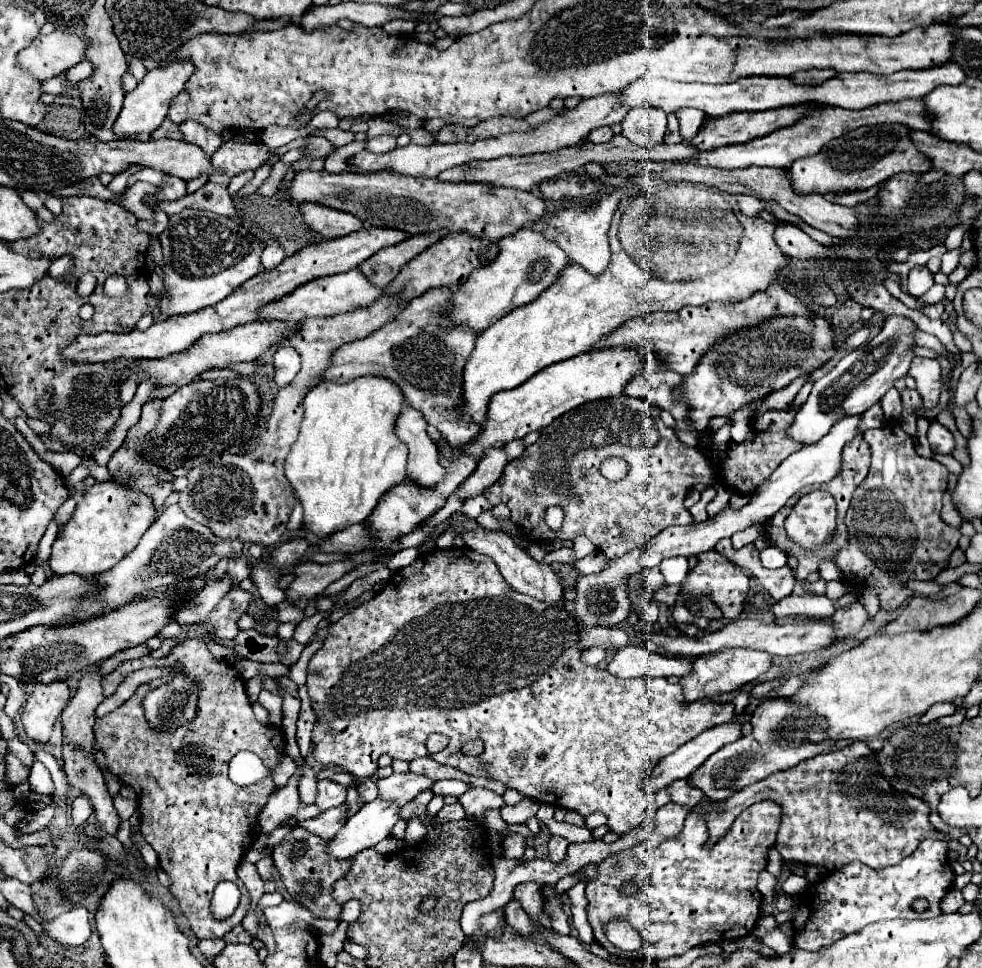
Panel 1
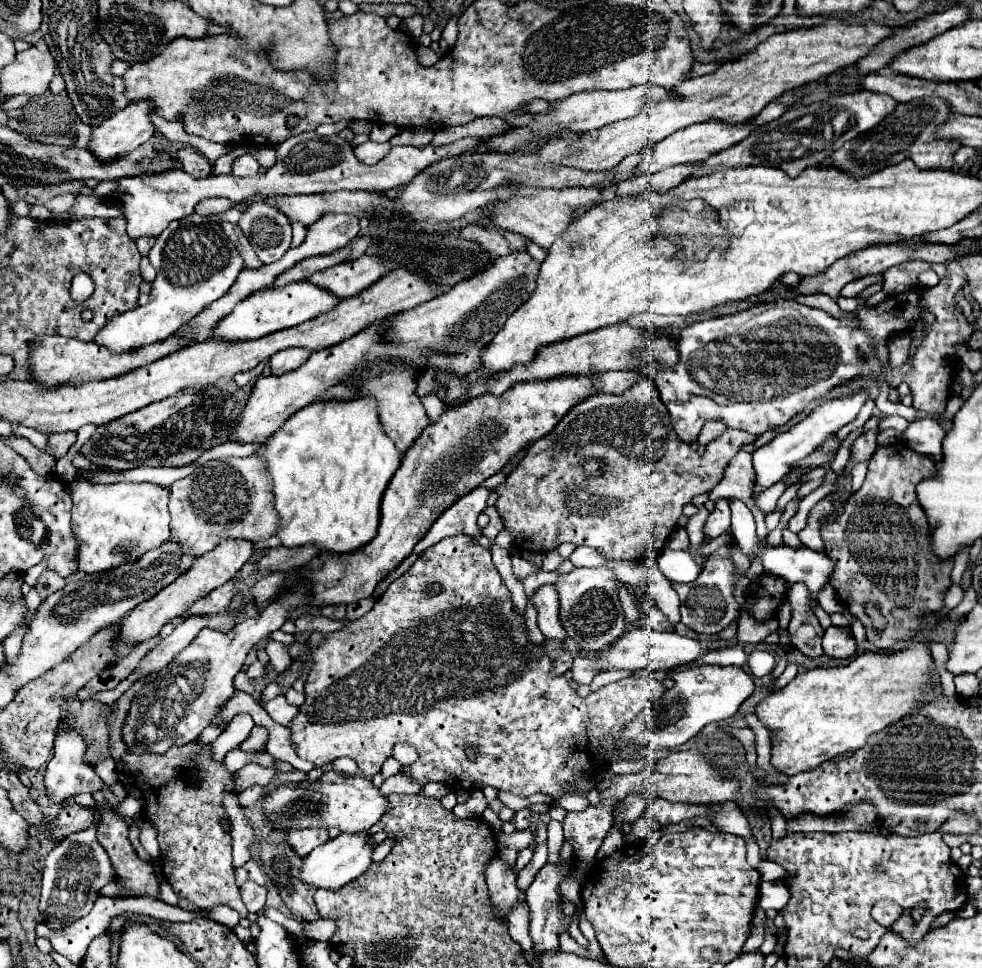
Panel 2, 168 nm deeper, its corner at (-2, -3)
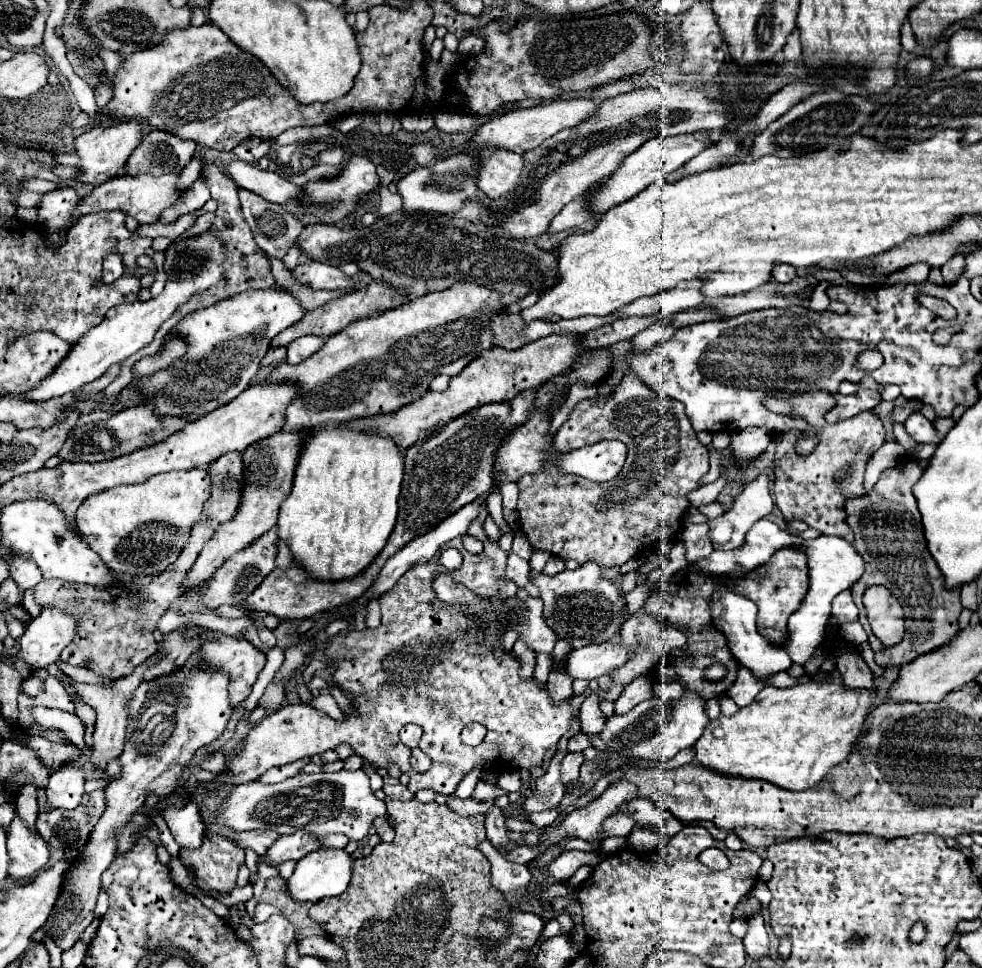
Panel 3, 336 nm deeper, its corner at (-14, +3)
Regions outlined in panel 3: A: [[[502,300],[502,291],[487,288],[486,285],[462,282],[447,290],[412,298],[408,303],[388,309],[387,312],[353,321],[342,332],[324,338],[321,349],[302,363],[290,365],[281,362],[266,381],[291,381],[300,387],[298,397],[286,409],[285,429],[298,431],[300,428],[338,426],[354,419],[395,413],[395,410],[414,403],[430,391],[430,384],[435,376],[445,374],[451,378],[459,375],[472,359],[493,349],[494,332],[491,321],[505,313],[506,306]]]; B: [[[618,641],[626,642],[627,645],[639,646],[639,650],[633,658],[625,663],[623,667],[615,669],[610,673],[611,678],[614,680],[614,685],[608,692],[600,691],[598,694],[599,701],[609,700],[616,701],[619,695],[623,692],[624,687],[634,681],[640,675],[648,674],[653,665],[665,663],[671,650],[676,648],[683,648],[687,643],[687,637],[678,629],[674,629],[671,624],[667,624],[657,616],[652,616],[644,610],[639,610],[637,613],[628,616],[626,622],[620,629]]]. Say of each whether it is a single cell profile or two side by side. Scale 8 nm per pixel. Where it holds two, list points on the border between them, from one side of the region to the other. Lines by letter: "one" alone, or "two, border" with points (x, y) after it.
A: one
B: one

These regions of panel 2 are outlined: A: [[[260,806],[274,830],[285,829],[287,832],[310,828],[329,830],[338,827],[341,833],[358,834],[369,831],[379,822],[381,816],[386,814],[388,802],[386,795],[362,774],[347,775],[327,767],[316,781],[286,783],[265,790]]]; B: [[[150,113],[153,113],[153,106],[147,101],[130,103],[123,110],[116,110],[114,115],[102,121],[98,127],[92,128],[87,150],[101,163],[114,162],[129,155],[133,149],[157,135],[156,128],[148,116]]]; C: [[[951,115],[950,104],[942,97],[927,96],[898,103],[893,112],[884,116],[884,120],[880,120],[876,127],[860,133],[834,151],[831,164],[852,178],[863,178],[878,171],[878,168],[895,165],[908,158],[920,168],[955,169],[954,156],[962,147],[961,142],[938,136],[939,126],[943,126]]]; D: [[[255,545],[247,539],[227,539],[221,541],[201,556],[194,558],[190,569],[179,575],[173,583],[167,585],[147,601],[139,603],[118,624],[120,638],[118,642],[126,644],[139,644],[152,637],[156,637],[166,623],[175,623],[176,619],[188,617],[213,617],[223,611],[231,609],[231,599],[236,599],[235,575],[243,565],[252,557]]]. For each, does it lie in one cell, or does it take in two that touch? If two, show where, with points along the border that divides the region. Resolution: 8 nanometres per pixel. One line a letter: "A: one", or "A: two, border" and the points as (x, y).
A: one
B: one
C: one
D: two, border (234, 579), (213, 588), (199, 598), (181, 618)

